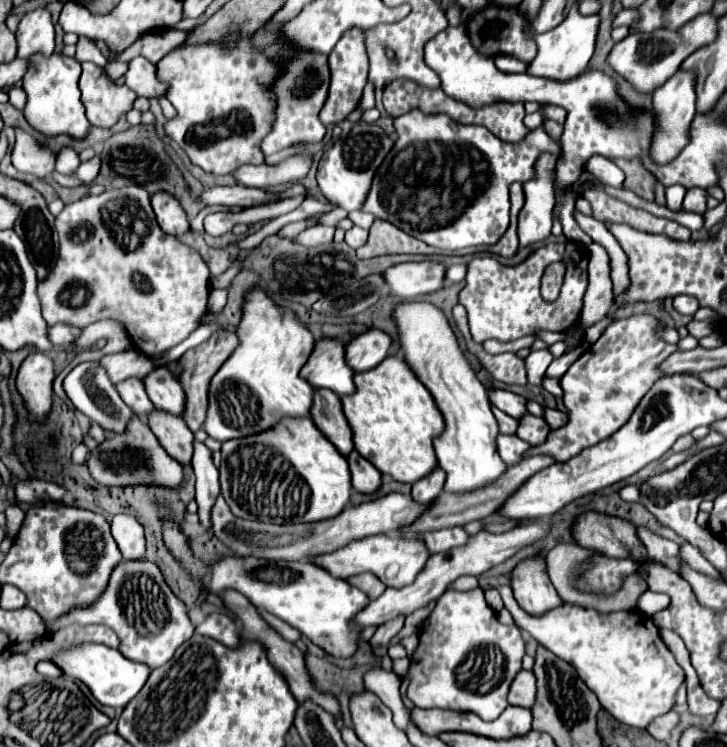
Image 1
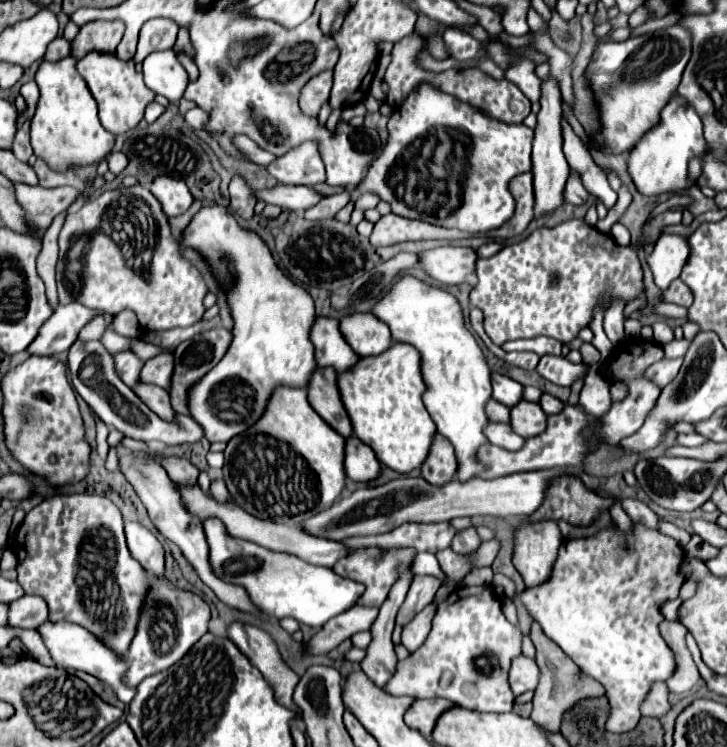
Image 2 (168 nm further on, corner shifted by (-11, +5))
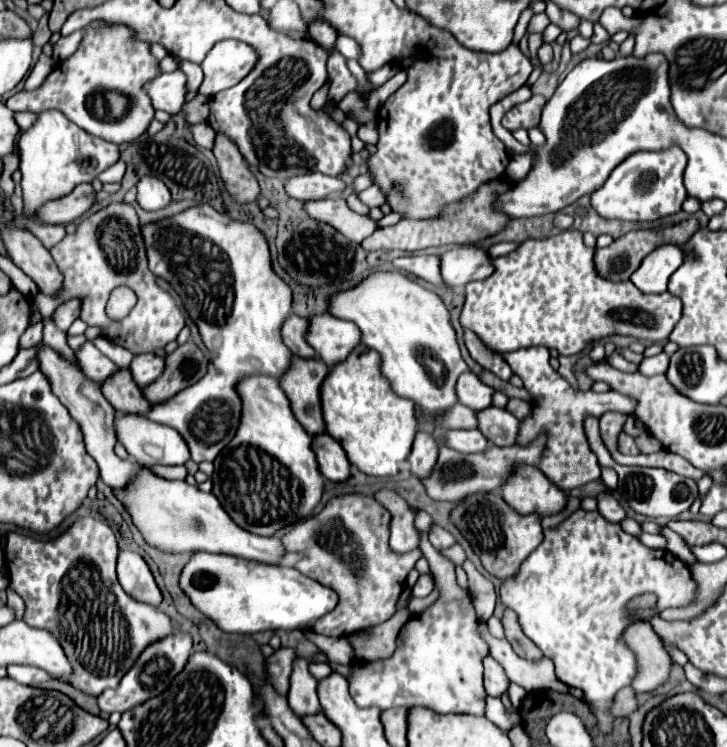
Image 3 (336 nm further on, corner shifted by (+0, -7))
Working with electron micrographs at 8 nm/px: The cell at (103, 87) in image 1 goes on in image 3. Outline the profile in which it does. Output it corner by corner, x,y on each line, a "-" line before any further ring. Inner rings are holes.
115,24
105,32
89,32
79,50
49,74
45,86
41,86
37,92
17,92
7,100
7,108
13,112
27,110
35,114
57,108
85,132
113,144
125,144
139,138
153,120
155,110
149,96
141,92
141,84
159,74
157,60
149,52
149,44
135,42
129,28
-
107,92
115,92
127,100
125,112
117,118
113,118
107,108

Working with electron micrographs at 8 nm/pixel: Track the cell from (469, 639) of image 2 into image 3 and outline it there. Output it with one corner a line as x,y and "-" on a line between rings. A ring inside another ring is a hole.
427,540
421,544
421,552
427,558
435,580
441,588
441,598
429,606
425,612
421,612
417,618
411,618
407,622
405,632
405,644
395,650
395,654
387,660
377,660
365,664
361,672
357,674
357,680
349,680
349,690
357,706
371,708
377,706
381,710
389,708
415,708
423,706
437,714
473,714
473,716
485,716
485,698
487,692
483,688
483,660
489,656
489,646
479,634
479,618
475,614
475,608
471,604
471,596
467,590
457,586
455,568
449,558
445,558
441,552
437,552

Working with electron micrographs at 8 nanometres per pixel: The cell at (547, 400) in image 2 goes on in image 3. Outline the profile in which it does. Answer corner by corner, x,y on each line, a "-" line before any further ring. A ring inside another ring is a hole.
511,398
507,410
513,412
519,420
525,420
525,418
529,418
533,414
533,406
529,402
525,402
525,400
519,400
519,398

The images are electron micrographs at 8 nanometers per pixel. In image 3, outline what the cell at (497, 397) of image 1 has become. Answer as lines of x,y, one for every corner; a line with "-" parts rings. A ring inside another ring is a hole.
465,372
461,380
457,382
457,396
459,402
473,408
473,410
485,410
493,404
493,394
495,390
487,384
483,384
473,372

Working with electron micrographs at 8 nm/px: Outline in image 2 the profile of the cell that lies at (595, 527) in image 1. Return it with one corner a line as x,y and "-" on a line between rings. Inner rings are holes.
560,476
552,488
548,488
548,496
544,496
544,504
530,516
530,522
536,520
566,520
570,524
590,524
600,508
610,508
612,498
600,498
598,494
586,490
580,476

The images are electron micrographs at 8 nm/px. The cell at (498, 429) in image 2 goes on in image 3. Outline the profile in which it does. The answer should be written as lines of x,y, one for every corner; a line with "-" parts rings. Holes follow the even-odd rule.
449,430
447,446
463,454
475,454
475,452
485,452
489,448
489,442
477,430

